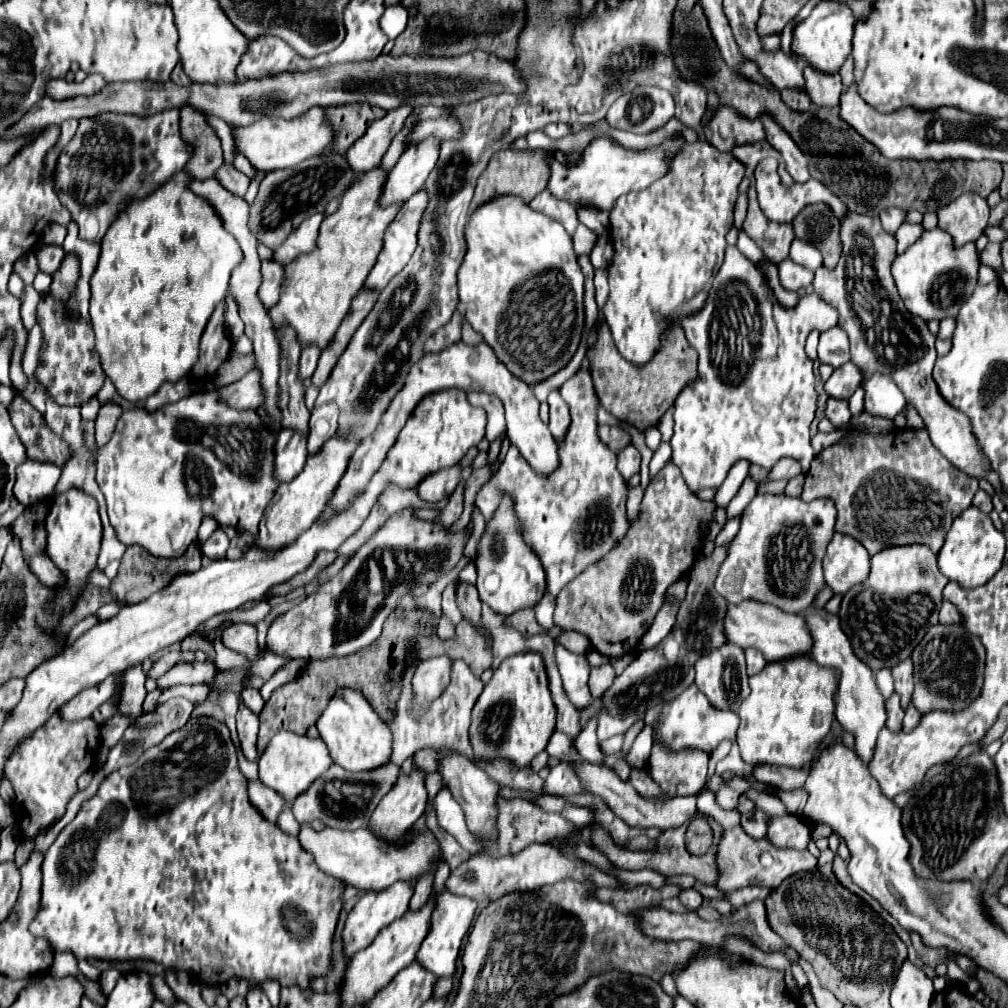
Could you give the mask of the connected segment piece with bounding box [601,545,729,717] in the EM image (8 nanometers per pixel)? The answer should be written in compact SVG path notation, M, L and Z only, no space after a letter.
M729 545L717 547L711 557L701 557L699 563L695 563L687 587L687 597L679 607L677 621L671 629L671 633L663 639L663 643L641 651L633 663L615 677L613 685L601 695L603 709L611 717L629 717L629 715L643 715L647 707L655 707L659 701L675 699L679 693L683 693L693 683L693 665L703 655L703 651L709 651L711 647L719 647L725 643L723 625L721 619L725 615L727 601L715 591L713 581L719 569L719 563L727 557Z

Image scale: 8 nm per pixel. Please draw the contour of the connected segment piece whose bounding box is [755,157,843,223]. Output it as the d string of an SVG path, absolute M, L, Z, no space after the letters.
M766 157L759 162L757 171L755 171L759 205L761 205L763 213L765 213L769 219L775 219L777 223L791 223L793 217L797 215L797 211L801 211L807 203L819 203L819 201L825 201L825 203L829 203L835 211L837 211L837 205L843 203L843 201L841 201L839 197L835 197L823 183L815 179L809 179L807 183L794 183L791 187L783 185L778 176L777 168L777 160L771 157Z

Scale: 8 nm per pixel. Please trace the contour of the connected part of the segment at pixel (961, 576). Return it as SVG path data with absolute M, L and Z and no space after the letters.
M971 505L959 517L955 517L955 523L951 525L951 529L947 533L945 545L939 551L937 561L939 561L939 571L947 579L959 581L959 585L965 589L973 589L973 587L981 587L983 583L987 583L1001 569L1003 555L1005 555L1003 531L999 531L993 525L993 521L987 513L983 513L975 505Z

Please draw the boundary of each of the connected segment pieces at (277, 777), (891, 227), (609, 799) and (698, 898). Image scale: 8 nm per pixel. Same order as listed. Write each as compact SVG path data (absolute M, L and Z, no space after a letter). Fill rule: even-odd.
M279 731L269 745L265 747L263 755L259 757L259 777L261 783L283 793L285 799L295 801L307 787L313 785L315 779L319 779L329 767L333 765L333 759L329 755L327 745L323 739L311 739L307 735L297 735L293 731Z
M893 207L893 209L885 209L885 211L881 211L879 217L881 217L881 223L883 223L885 231L887 231L887 233L895 233L897 227L905 221L907 211L905 211L905 209L899 209L899 207Z
M555 731L553 737L549 739L549 745L547 745L547 753L551 757L559 757L561 761L571 761L575 771L579 773L583 785L593 793L593 795L599 795L619 817L623 817L629 825L633 827L657 827L661 831L669 829L669 827L679 827L683 823L689 821L689 817L697 811L695 807L695 795L691 797L673 797L669 801L661 801L661 799L645 799L643 795L639 795L631 783L625 783L619 779L619 775L613 771L611 767L605 765L591 764L584 760L575 750L572 748L573 739L563 735L561 731Z
M685 889L685 891L679 895L679 899L681 899L687 907L697 909L697 907L701 905L701 901L703 901L703 895L701 895L699 891L695 891L695 889Z

